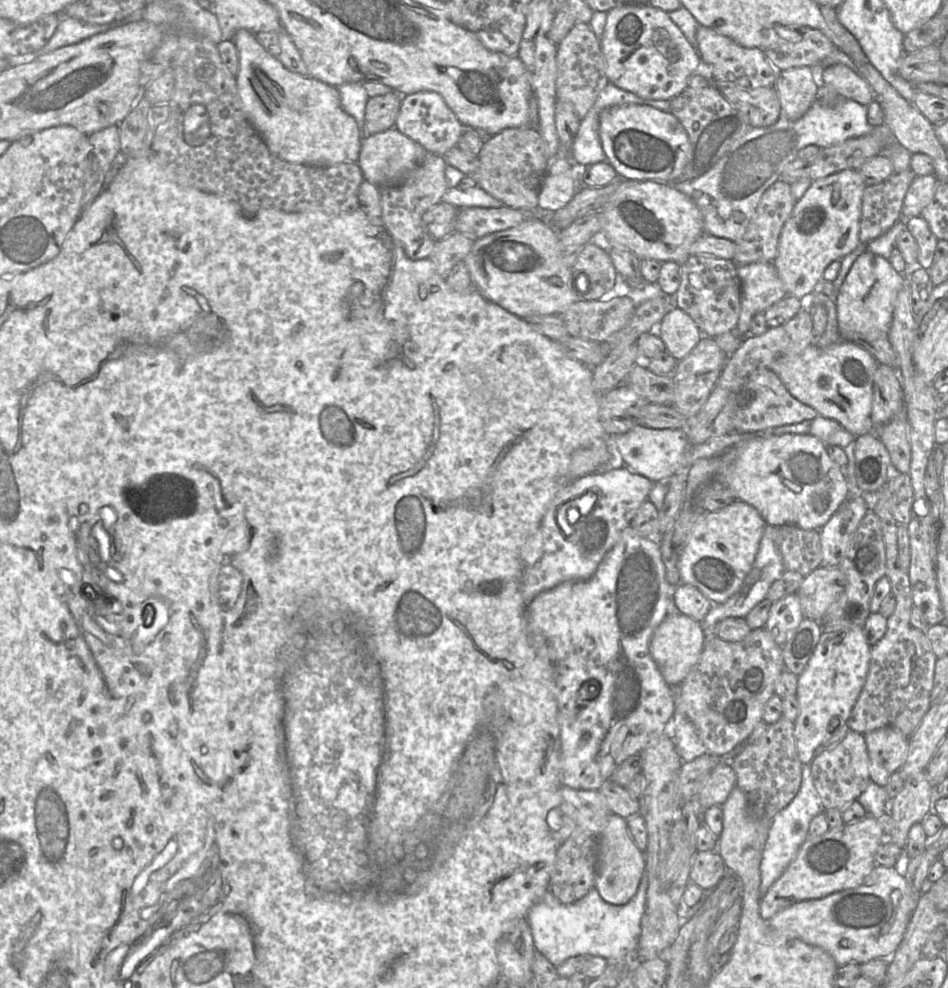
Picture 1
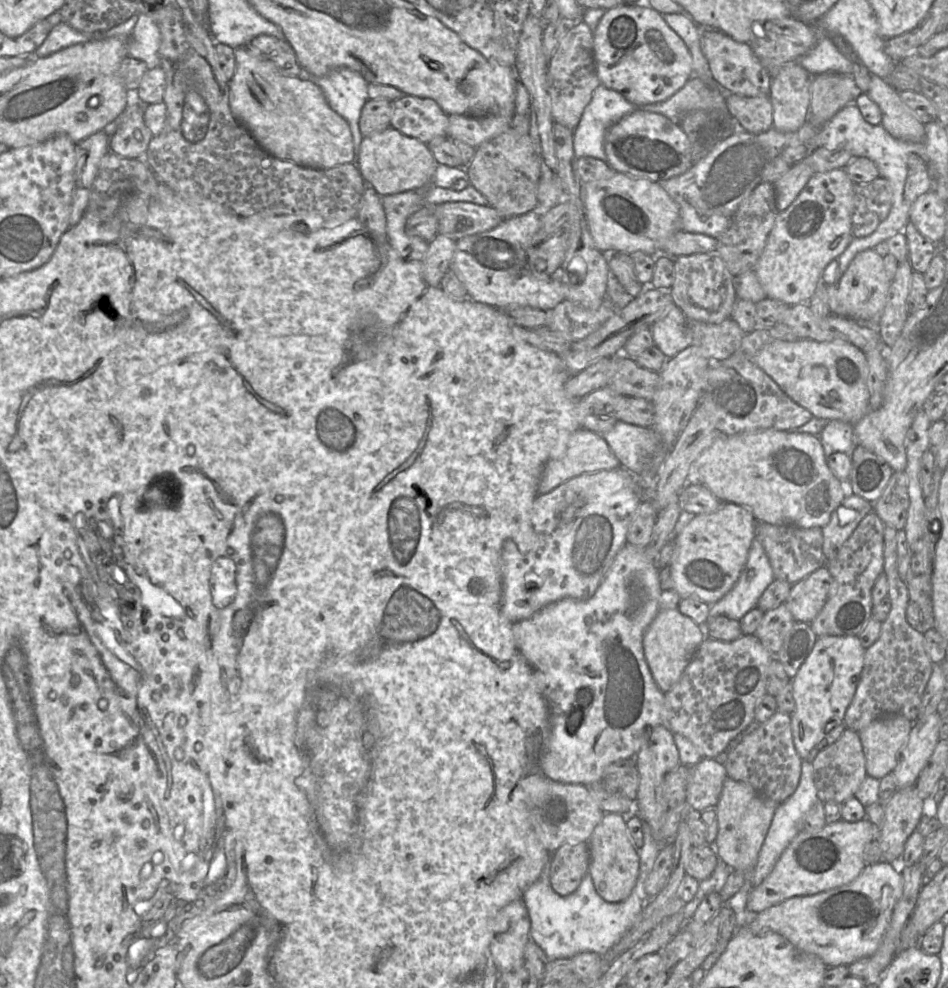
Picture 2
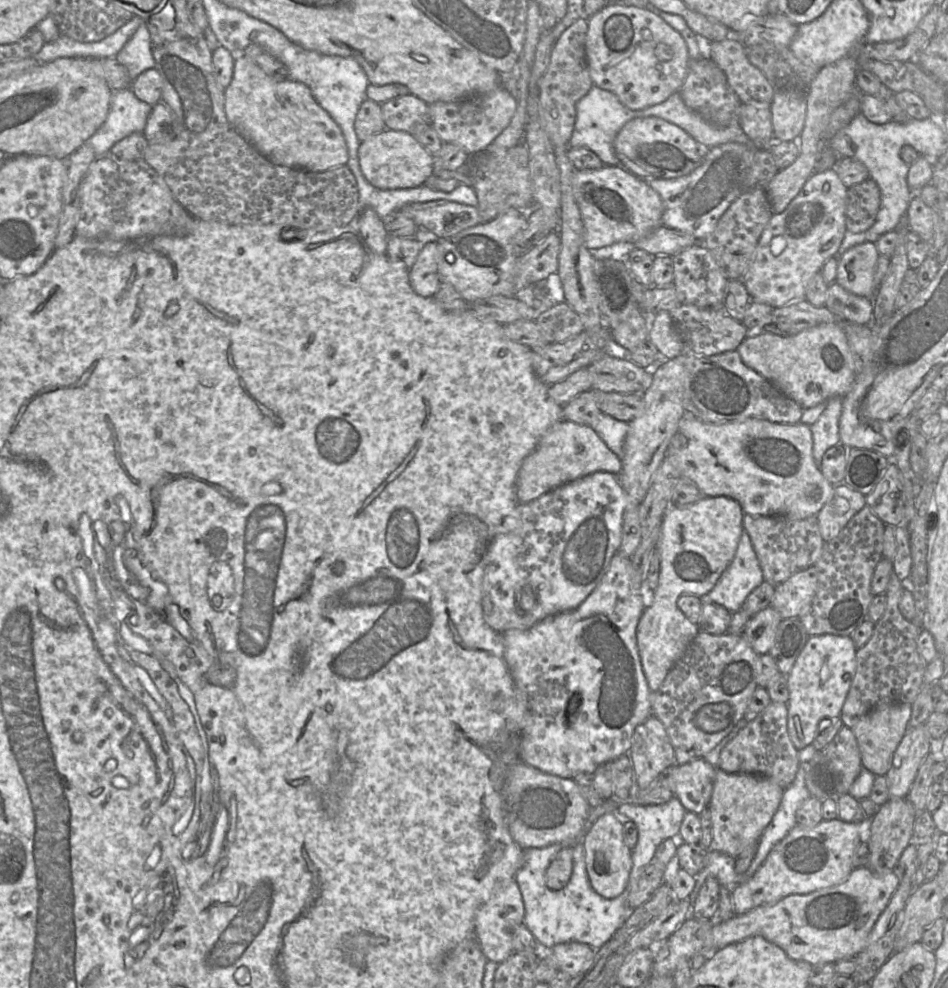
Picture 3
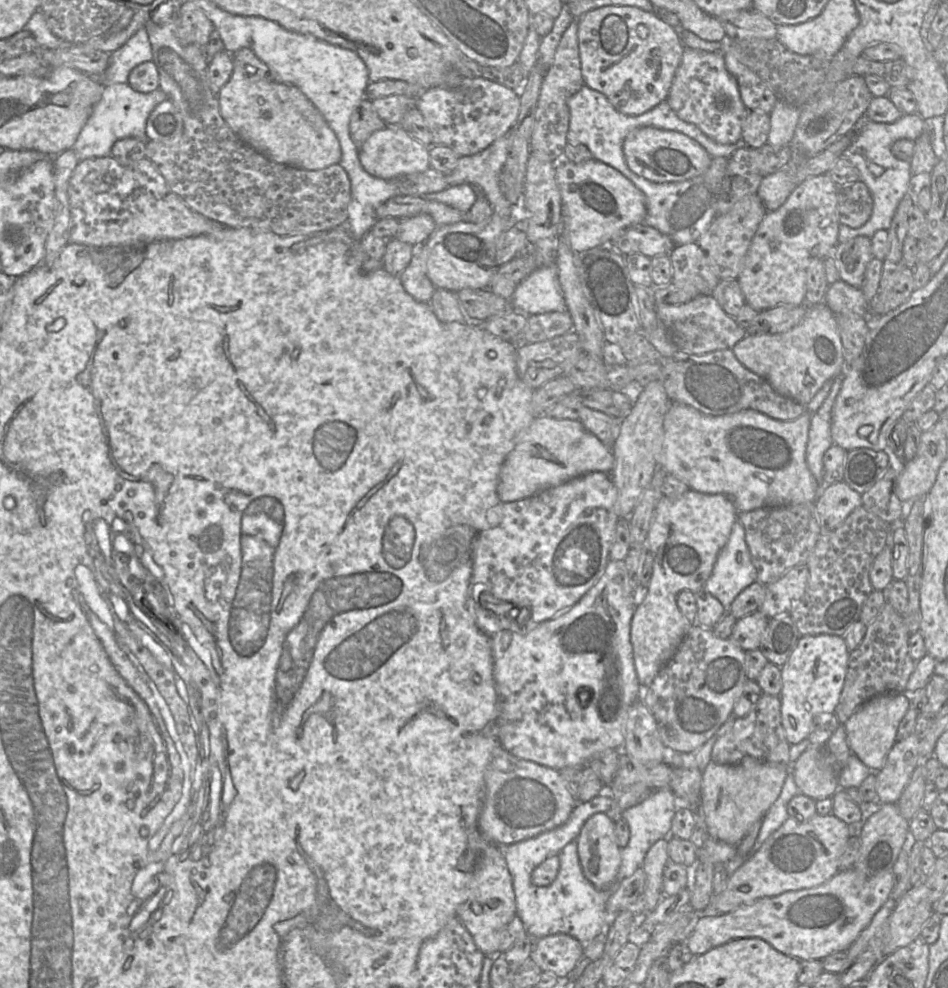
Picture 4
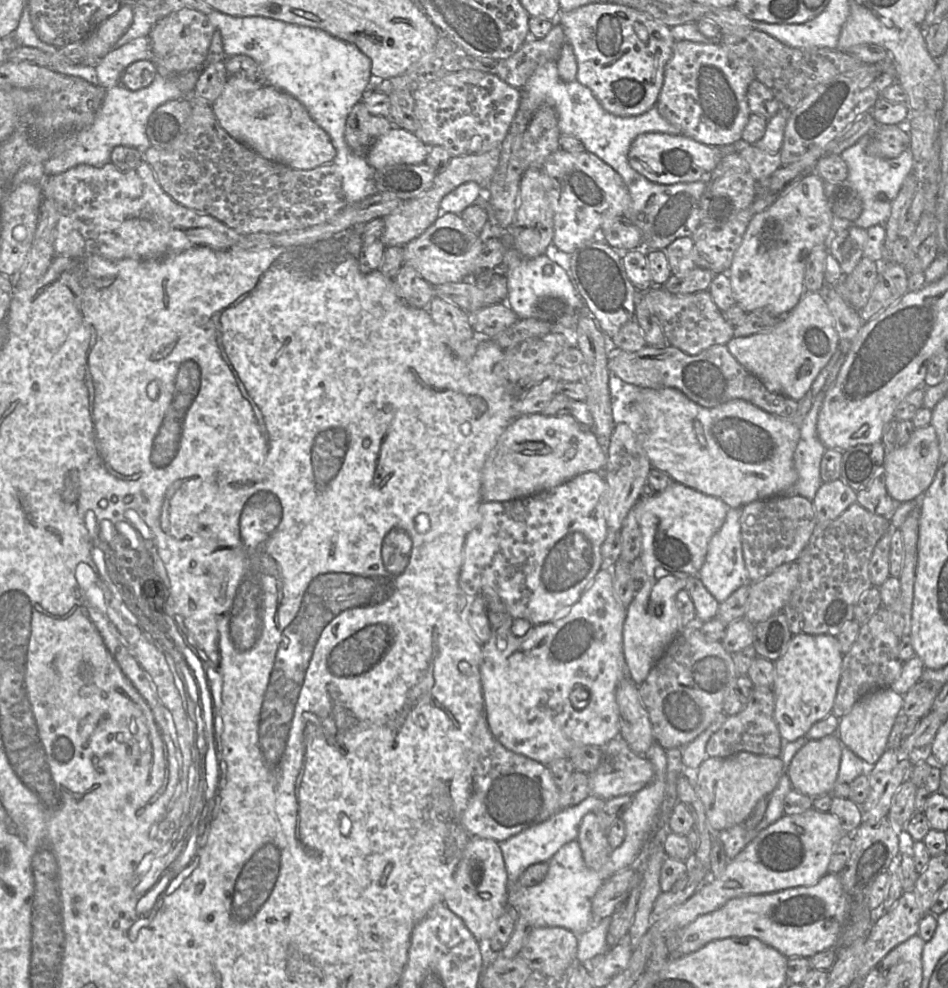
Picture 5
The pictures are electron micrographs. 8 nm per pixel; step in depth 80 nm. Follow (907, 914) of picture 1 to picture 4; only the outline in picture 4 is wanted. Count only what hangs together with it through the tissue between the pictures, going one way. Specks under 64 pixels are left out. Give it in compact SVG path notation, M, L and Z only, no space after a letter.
M853 868L840 870L820 886L761 898L750 905L741 906L726 914L700 917L693 924L686 944L692 954L700 955L735 939L757 937L765 940L783 954L799 961L822 960L832 953L847 951L868 926L874 915L889 900L893 883L892 871L867 877Z

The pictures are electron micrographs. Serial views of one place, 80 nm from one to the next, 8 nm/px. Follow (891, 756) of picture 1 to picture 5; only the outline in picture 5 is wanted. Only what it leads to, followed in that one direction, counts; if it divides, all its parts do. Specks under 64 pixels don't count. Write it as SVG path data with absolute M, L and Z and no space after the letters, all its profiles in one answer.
M880 688L860 698L851 710L839 719L837 735L843 746L863 761L875 765L887 749L888 738L902 708L903 696L891 688Z

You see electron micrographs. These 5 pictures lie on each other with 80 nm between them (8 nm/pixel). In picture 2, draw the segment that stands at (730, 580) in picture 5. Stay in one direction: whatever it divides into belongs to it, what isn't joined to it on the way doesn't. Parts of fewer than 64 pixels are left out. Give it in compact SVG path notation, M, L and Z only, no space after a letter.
M753 539L748 558L737 582L720 600L709 604L709 616L727 615L740 620L757 606L768 585L775 579L768 556L762 544Z

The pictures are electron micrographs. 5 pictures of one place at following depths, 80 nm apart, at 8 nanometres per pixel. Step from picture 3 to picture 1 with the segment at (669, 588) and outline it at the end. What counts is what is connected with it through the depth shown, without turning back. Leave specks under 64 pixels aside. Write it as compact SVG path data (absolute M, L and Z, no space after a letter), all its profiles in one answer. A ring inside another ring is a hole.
M741 500L716 511L706 511L693 525L678 562L681 581L696 586L712 603L724 603L741 589L752 569L766 525L760 513ZM683 613L668 614L661 624L654 631L650 641L650 653L657 664L664 680L670 686L680 684L689 672L696 666L701 657L704 648L704 630L703 621L696 621L695 619Z

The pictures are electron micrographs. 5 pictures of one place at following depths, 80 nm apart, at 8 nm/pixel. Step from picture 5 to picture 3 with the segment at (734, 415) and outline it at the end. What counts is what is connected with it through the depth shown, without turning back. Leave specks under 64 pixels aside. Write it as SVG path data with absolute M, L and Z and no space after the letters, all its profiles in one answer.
M685 412L679 421L678 432L687 439L686 446L681 450L681 477L692 480L705 496L726 496L736 500L745 514L805 519L816 516L833 496L834 485L824 477L813 458L810 426L802 422L788 424L747 418L712 424Z

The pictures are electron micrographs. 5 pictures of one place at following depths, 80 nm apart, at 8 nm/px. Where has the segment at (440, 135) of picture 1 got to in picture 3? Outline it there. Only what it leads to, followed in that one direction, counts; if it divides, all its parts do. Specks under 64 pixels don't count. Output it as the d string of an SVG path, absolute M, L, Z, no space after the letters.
M412 94L380 104L387 129L412 134L416 125L430 124L429 105Z

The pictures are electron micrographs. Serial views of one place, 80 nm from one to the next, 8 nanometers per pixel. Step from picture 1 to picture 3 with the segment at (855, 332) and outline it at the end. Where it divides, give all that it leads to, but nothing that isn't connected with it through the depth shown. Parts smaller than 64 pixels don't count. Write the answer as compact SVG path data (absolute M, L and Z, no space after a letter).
M872 242L849 248L838 257L836 283L852 294L873 299L878 289L874 274L879 256Z

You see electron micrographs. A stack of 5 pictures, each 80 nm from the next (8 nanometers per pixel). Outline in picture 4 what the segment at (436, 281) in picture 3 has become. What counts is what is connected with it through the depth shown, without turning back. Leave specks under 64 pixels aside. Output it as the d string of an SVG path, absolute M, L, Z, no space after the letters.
M423 244L414 246L414 254L406 268L399 274L405 291L415 300L429 303L436 289L427 275Z

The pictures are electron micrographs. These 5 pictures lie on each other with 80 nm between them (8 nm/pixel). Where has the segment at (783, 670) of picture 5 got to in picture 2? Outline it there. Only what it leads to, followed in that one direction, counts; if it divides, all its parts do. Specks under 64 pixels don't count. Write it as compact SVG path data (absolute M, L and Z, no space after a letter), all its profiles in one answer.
M857 635L819 636L797 674L791 679L793 697L796 703L795 710L790 714L791 729L794 747L802 760L807 760L810 752L824 739L826 724L831 718L839 718L843 721L860 680L865 650Z

